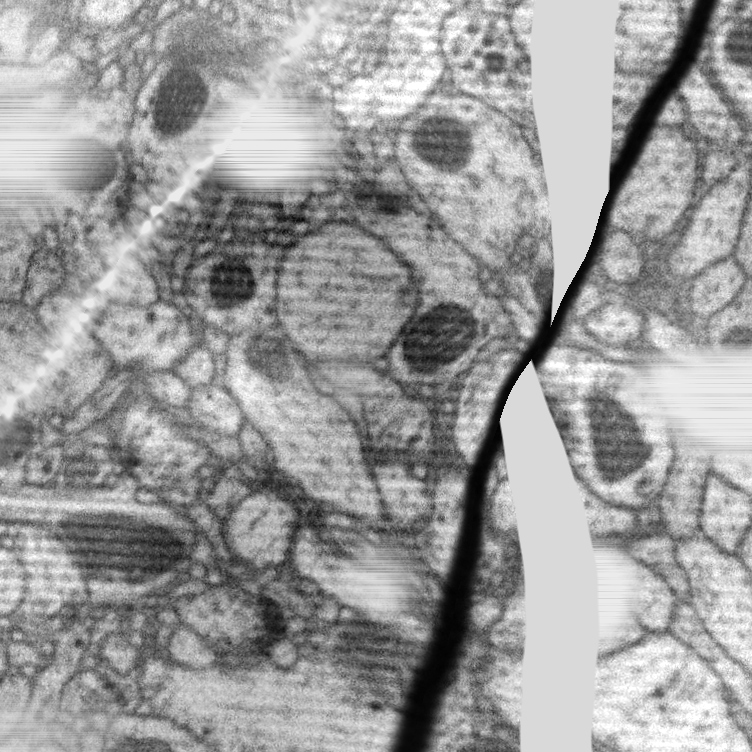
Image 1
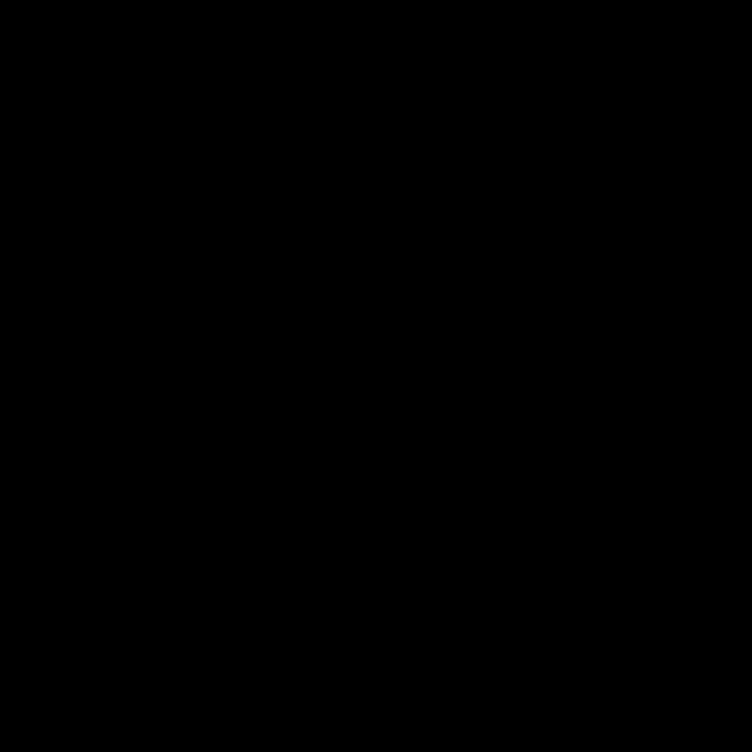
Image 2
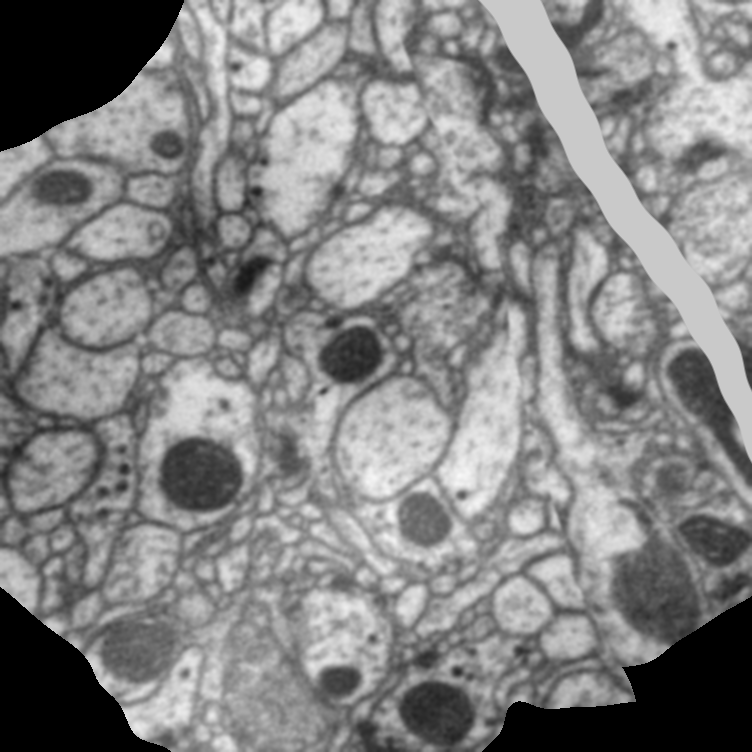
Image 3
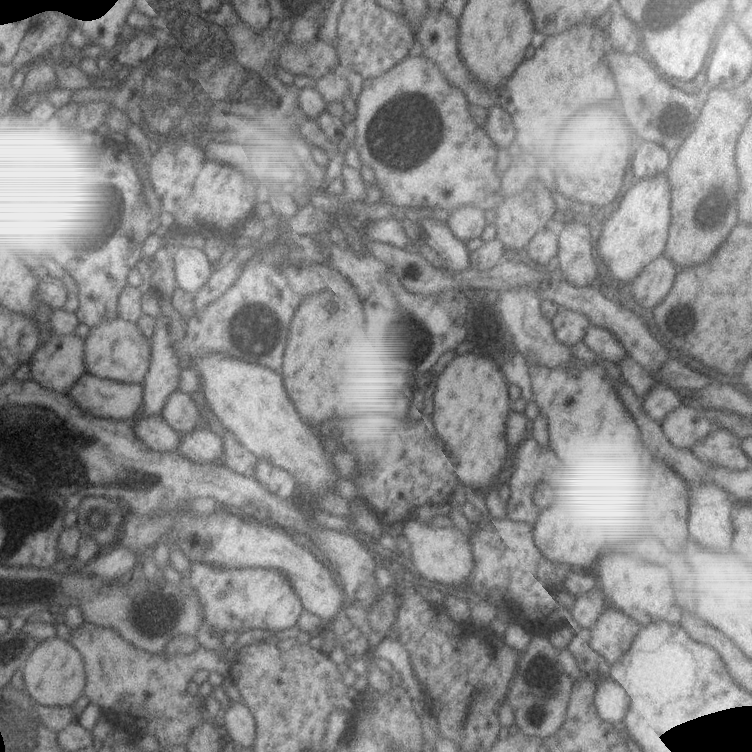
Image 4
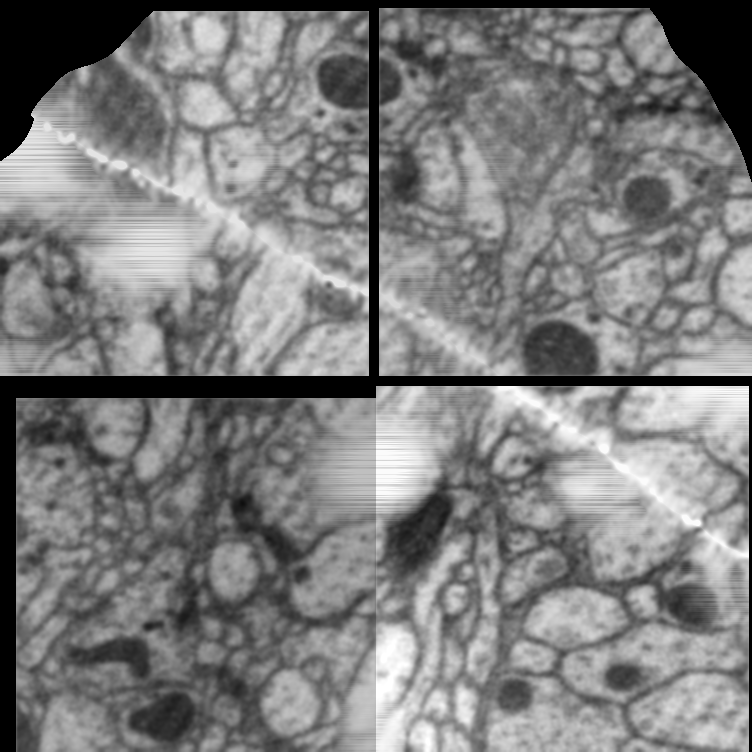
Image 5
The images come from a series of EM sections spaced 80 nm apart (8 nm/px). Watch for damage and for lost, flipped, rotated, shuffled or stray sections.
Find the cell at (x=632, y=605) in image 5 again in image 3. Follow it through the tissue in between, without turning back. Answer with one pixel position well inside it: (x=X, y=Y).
(x=68, y=267)

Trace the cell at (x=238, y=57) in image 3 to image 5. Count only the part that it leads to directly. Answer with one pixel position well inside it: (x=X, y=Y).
(x=422, y=737)

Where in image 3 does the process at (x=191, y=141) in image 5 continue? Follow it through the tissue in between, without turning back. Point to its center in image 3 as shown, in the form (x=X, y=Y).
(x=559, y=573)

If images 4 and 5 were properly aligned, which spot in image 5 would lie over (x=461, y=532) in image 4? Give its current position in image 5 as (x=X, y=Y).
(x=267, y=570)

